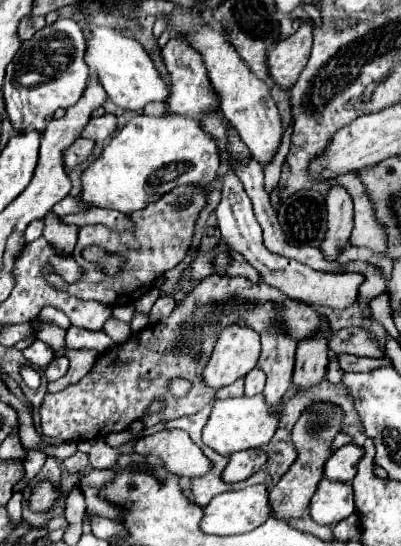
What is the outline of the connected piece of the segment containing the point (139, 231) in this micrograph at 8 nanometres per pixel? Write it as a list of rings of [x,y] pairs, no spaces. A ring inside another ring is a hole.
[[[190,183],[190,185],[176,185],[172,191],[164,193],[160,199],[152,201],[148,207],[144,207],[144,209],[134,211],[134,213],[128,215],[130,221],[134,223],[134,229],[132,229],[132,231],[122,231],[122,233],[120,233],[120,231],[112,231],[112,229],[108,229],[108,227],[104,227],[104,225],[86,225],[86,227],[82,227],[80,233],[78,233],[78,243],[76,243],[76,249],[74,249],[72,257],[76,259],[78,265],[82,265],[82,271],[86,271],[90,277],[84,277],[84,275],[82,275],[82,279],[80,279],[78,283],[68,285],[68,283],[64,282],[63,279],[54,272],[52,265],[47,263],[43,271],[44,278],[55,289],[68,291],[70,295],[74,295],[74,297],[78,297],[78,299],[94,299],[94,301],[98,301],[98,303],[112,305],[112,307],[132,305],[132,301],[140,299],[144,293],[148,293],[148,291],[154,287],[154,279],[156,279],[158,275],[166,273],[168,269],[172,269],[174,265],[178,265],[178,263],[186,257],[188,247],[192,245],[192,237],[194,237],[194,223],[196,223],[200,211],[206,207],[206,201],[208,201],[208,199],[206,199],[206,191],[208,191],[206,185],[194,185],[194,183]],[[104,241],[110,243],[112,253],[118,253],[118,255],[122,255],[122,257],[126,259],[124,271],[122,271],[116,279],[108,279],[106,275],[102,275],[102,271],[100,271],[96,265],[84,263],[84,259],[80,257],[80,253],[82,253],[84,247],[88,247],[88,245],[100,245],[100,243],[104,243]]]

